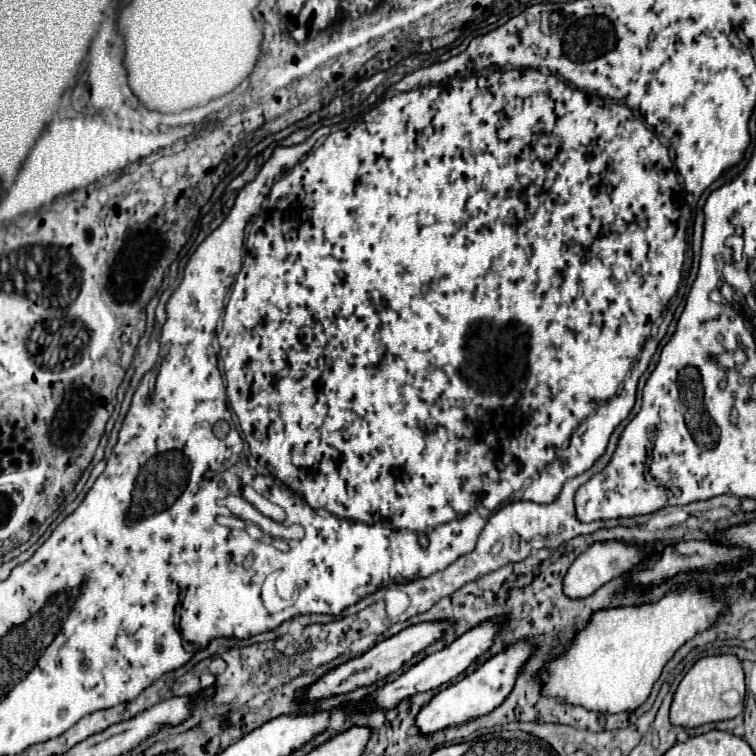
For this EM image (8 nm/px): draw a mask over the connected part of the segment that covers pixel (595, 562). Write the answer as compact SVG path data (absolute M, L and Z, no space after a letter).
M607 541L607 543L595 543L585 553L577 557L577 561L569 567L565 579L563 579L563 593L569 599L583 599L593 595L601 585L605 585L611 579L617 579L631 571L635 565L641 563L641 559L647 557L639 547L635 545L623 545L619 541Z

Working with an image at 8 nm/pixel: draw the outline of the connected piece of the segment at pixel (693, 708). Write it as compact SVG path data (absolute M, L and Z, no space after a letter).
M735 655L703 657L687 671L687 675L681 679L673 695L671 723L687 729L705 723L733 719L743 711L743 697L745 697L745 677L741 661Z

